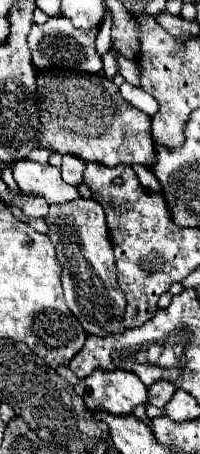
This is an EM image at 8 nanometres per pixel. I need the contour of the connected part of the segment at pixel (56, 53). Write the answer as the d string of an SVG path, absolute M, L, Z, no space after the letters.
M64 16L50 18L46 24L34 24L28 34L34 66L38 70L40 68L70 68L70 70L82 70L82 72L98 72L102 68L102 58L96 52L96 44L94 44L98 32L100 30L96 28L92 28L90 32L80 32Z

